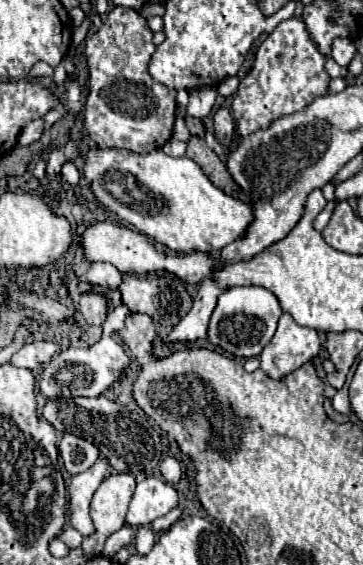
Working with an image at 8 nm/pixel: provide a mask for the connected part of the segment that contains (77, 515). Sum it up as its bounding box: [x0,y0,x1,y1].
[68,455,108,537]

